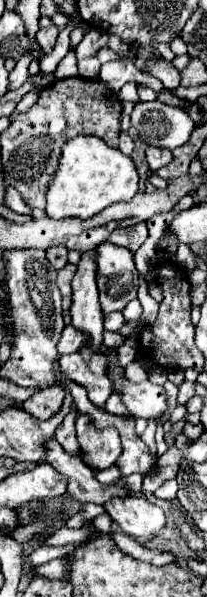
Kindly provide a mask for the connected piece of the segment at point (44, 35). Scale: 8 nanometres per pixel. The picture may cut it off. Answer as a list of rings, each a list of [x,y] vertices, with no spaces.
[[[50,27],[50,29],[40,29],[36,33],[36,41],[38,41],[38,47],[40,47],[40,55],[50,55],[52,49],[54,49],[54,43],[56,43],[56,37],[58,37],[58,27]]]

